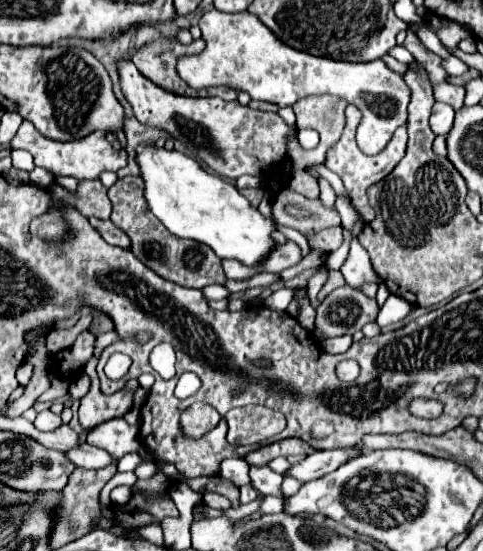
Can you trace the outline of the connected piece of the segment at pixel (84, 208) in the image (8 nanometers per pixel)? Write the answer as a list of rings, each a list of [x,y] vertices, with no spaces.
[[[81,180],[75,196],[69,196],[69,192],[57,184],[53,184],[49,188],[49,192],[55,198],[61,198],[61,200],[73,204],[87,218],[97,216],[97,218],[109,220],[109,216],[111,216],[111,200],[107,198],[105,186],[99,180]]]

